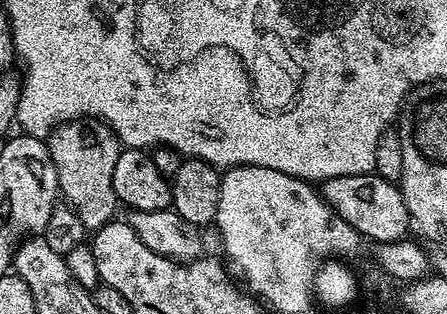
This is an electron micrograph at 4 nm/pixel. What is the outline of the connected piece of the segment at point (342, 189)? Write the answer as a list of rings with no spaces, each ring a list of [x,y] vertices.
[[[377,171],[363,175],[343,173],[335,179],[324,181],[319,192],[325,202],[360,233],[362,238],[369,240],[370,237],[370,242],[373,243],[401,241],[410,236],[411,218],[400,188],[379,174]]]

